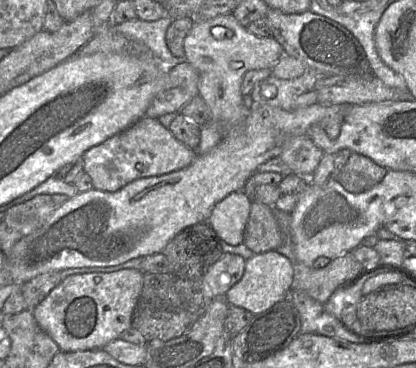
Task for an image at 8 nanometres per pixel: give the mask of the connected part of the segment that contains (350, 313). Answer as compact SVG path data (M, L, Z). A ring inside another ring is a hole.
M363 277L353 286L346 284L338 288L324 304L324 311L336 317L350 331L361 335L372 335L375 333L361 325L357 309L352 305L353 299L359 304L363 297L362 288L366 283L365 279L366 277Z

